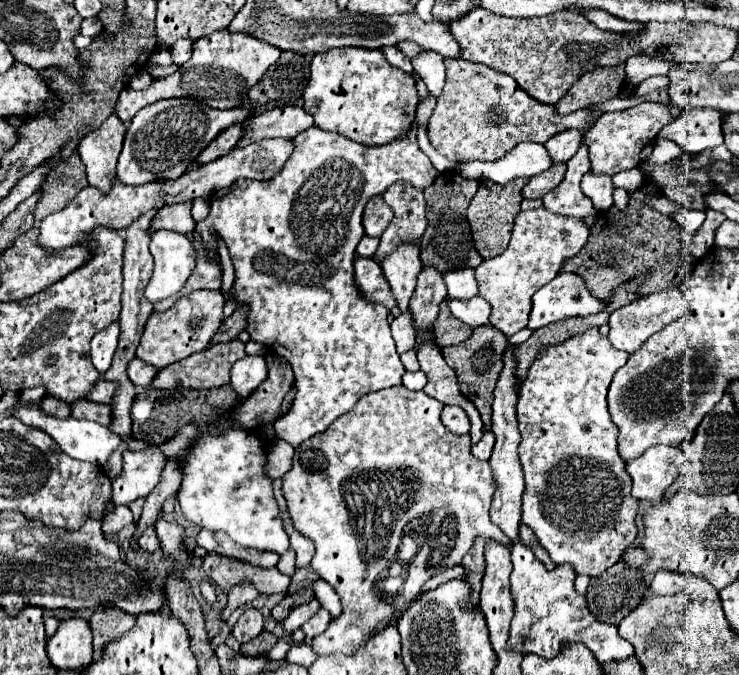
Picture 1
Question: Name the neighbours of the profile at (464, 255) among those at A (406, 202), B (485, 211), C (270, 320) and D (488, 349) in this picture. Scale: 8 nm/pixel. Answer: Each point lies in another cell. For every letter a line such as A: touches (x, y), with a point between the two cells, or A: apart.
A: touches (425, 217)
B: touches (469, 224)
C: touches (429, 185)
D: apart

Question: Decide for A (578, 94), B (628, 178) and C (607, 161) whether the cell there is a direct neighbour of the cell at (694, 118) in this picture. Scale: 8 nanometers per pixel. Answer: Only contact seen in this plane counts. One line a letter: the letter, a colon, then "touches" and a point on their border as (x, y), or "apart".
A: apart
B: apart
C: touches (665, 125)

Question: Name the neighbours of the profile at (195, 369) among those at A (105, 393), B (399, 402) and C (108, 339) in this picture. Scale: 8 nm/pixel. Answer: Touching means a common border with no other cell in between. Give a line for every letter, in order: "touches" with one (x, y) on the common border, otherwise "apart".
A: apart
B: apart
C: apart

